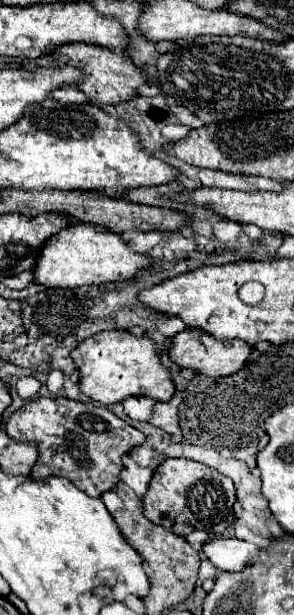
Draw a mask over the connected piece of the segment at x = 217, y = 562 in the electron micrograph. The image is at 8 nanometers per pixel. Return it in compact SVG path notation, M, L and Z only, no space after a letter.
M212 539L202 545L206 559L220 571L240 571L258 559L260 547L238 539Z

